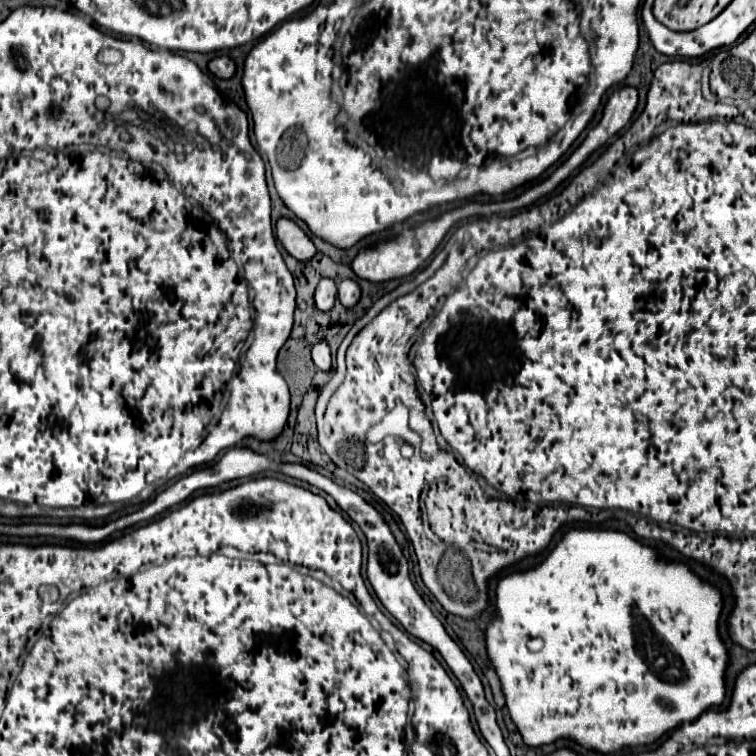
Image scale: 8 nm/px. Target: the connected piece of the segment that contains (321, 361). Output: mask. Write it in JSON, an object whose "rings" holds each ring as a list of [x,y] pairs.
{"rings":[[[325,340],[315,342],[315,346],[311,348],[311,356],[313,356],[313,362],[317,364],[317,368],[321,368],[321,370],[329,370],[329,368],[331,368],[329,344],[327,344]]]}

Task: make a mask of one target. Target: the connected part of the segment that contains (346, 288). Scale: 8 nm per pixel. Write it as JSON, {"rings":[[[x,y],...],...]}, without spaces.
{"rings":[[[343,278],[339,282],[339,300],[343,302],[343,306],[353,308],[357,304],[359,296],[361,296],[361,288],[355,278]]]}

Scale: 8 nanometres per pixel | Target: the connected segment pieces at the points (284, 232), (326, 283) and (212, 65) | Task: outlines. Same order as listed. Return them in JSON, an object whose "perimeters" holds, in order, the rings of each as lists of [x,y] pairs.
{"perimeters":[[[[281,216],[275,224],[277,228],[277,238],[283,244],[283,248],[297,260],[309,260],[317,254],[315,244],[311,242],[311,238],[291,220]]],[[[321,278],[317,290],[315,290],[315,304],[319,310],[327,312],[333,308],[333,302],[337,298],[337,284],[333,278]]],[[[219,56],[219,58],[213,58],[209,62],[209,72],[215,76],[215,78],[221,78],[221,80],[229,80],[235,76],[235,62],[229,58],[229,56]]]]}

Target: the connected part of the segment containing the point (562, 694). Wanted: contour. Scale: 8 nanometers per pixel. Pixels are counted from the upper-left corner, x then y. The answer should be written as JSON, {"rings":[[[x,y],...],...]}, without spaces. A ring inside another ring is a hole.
{"rings":[[[587,528],[569,530],[565,538],[551,550],[551,554],[537,568],[527,572],[515,572],[499,580],[497,604],[493,610],[491,624],[485,630],[491,664],[499,674],[511,720],[517,724],[525,744],[541,746],[541,744],[551,744],[559,738],[569,738],[581,744],[583,748],[607,754],[613,750],[621,750],[625,746],[651,744],[667,730],[683,722],[695,720],[709,706],[719,706],[725,698],[723,674],[727,668],[727,648],[717,632],[721,608],[723,602],[721,602],[721,592],[717,588],[713,588],[711,584],[703,584],[685,564],[667,564],[657,556],[653,548],[643,546],[633,536],[617,530],[587,530]],[[535,640],[541,640],[543,644],[539,644],[539,648],[531,648]]]}

